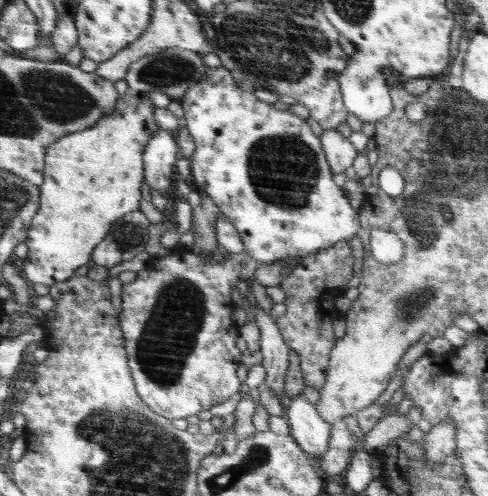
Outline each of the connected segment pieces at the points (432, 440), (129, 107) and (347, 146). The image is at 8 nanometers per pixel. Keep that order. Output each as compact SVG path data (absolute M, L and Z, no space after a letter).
M445 420L433 426L423 438L425 450L428 452L428 464L438 467L446 457L452 455L456 448L456 427L453 420Z
M147 94L124 95L116 102L113 113L103 117L91 129L67 134L48 147L39 212L34 216L25 243L28 254L22 260L22 270L28 281L49 287L58 281L67 281L70 276L74 276L76 268L90 263L90 254L104 240L114 220L139 210L143 198L140 186L145 173L142 152L145 152L148 142L160 130L155 112L156 107Z
M330 129L324 130L320 138L323 138L324 152L327 154L331 169L336 174L349 172L360 152L354 148L348 137L344 137L337 130Z

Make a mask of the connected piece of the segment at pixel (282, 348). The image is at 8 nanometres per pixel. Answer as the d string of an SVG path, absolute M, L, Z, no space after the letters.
M253 301L253 311L256 314L256 326L259 326L263 334L263 363L261 364L266 371L264 383L274 390L277 396L282 397L282 405L286 408L287 400L285 394L285 376L289 367L289 348L280 334L275 318L266 314L261 306Z

